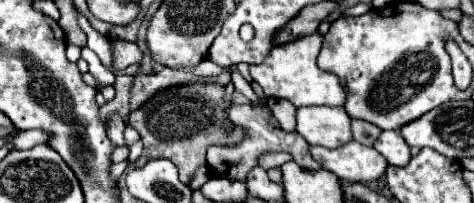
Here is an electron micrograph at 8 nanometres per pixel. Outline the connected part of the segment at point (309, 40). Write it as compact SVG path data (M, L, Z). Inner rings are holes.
M312 33L284 45L276 45L262 65L250 65L250 77L262 87L267 98L288 99L296 107L306 105L344 105L344 87L338 77L322 71L316 65L316 53L320 51L322 35Z

